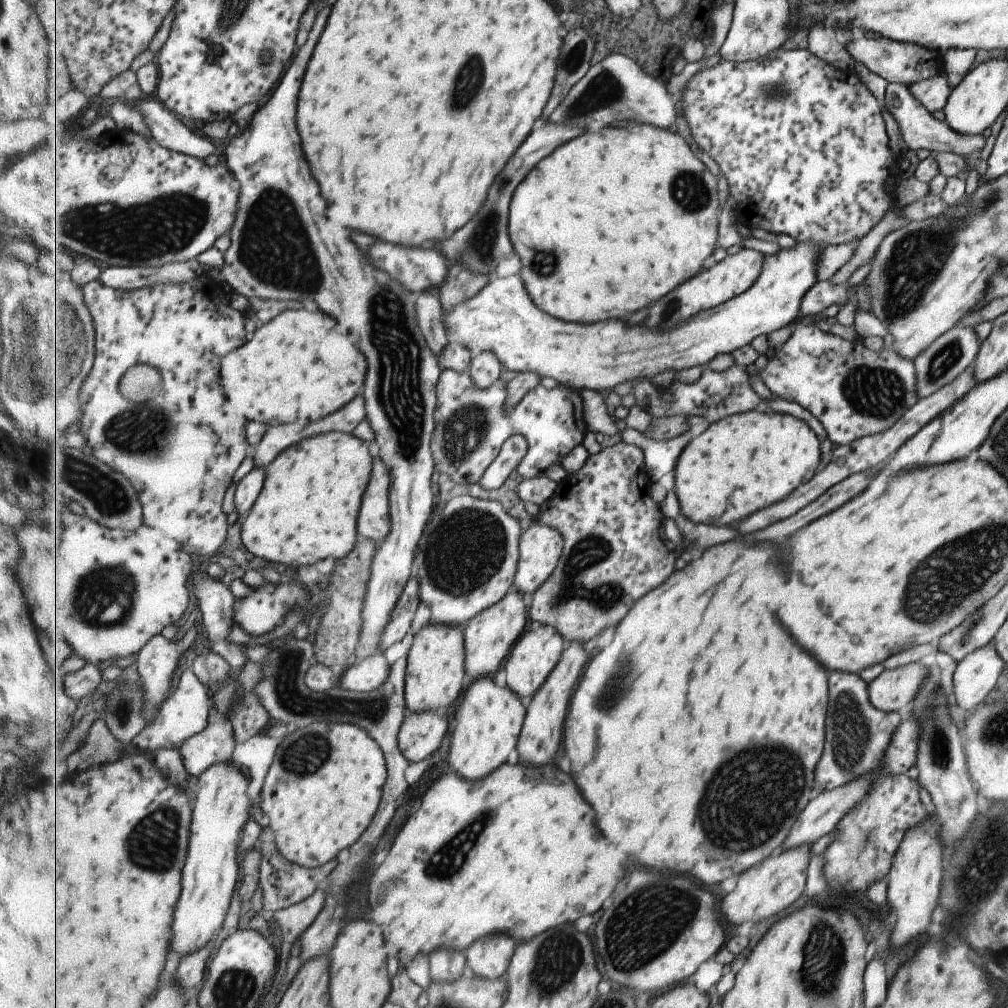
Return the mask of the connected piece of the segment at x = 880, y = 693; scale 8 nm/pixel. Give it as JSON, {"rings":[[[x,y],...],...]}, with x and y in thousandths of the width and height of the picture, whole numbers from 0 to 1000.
{"rings":[[[922,656],[901,657],[884,665],[877,664],[860,679],[862,698],[874,706],[900,710],[908,687],[916,679],[920,667],[925,666],[923,659]]]}

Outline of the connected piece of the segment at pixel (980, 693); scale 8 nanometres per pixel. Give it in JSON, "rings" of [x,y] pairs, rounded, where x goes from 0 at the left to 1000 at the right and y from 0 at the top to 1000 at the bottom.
{"rings":[[[985,637],[977,639],[975,643],[959,649],[947,661],[944,673],[944,685],[947,697],[952,706],[961,706],[980,690],[989,677],[989,673],[993,667],[997,665],[995,655],[989,651],[989,647],[985,645]]]}

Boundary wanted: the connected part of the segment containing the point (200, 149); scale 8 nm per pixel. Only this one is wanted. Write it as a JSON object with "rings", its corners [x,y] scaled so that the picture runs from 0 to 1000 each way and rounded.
{"rings":[[[146,97],[134,105],[142,113],[150,135],[168,149],[184,152],[198,158],[213,151],[213,143],[203,134],[193,133],[184,125],[181,117],[168,109],[158,98]]]}

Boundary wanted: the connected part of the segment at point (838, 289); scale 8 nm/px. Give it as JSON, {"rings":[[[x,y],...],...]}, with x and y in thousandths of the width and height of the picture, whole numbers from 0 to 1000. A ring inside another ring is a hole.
{"rings":[[[821,278],[810,279],[795,300],[794,313],[808,313],[824,302],[835,305],[839,301],[840,286],[840,281],[824,283]]]}

